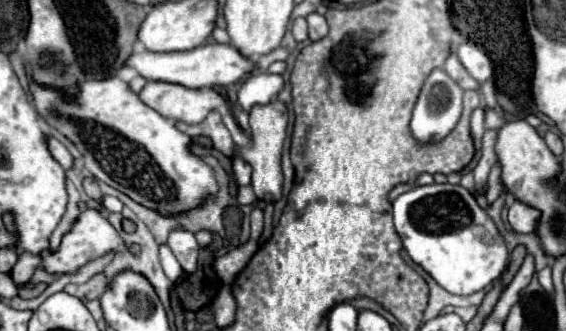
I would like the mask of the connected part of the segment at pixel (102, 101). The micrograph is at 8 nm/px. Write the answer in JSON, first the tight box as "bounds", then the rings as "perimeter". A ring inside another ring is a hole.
{"bounds":[30,79,218,217],"perimeter":[[[122,79],[82,81],[80,95],[72,101],[66,101],[60,91],[40,87],[34,81],[30,81],[30,91],[38,115],[76,143],[84,155],[86,169],[132,201],[170,217],[202,207],[208,197],[218,193],[212,167],[190,151],[192,139],[172,121],[144,105]]]}

